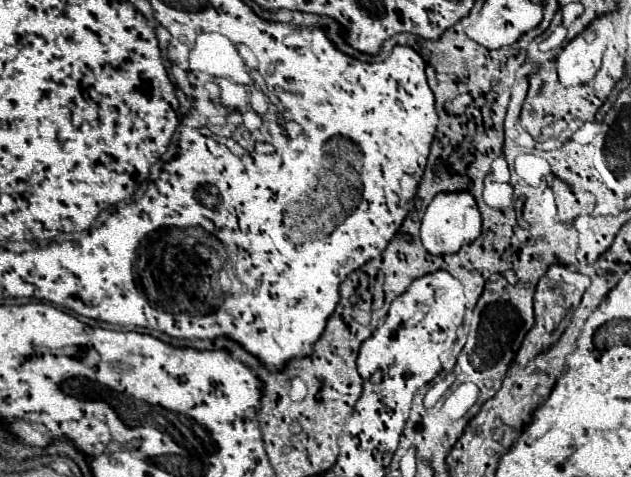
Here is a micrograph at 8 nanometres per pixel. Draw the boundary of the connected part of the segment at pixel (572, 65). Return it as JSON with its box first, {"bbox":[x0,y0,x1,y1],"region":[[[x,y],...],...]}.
{"bbox":[557,16,613,86],"region":[[[599,16],[579,36],[569,40],[557,56],[557,74],[563,86],[589,82],[601,68],[607,36],[613,32],[611,16]]]}

